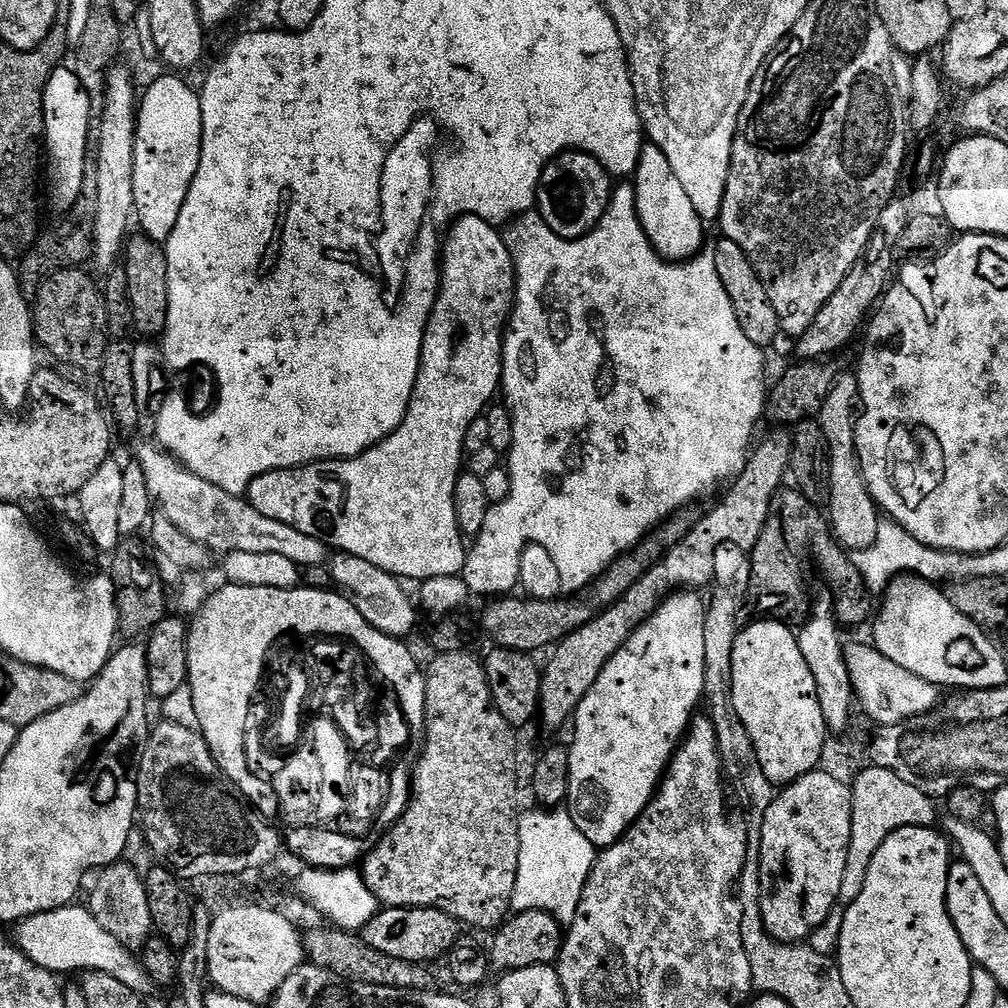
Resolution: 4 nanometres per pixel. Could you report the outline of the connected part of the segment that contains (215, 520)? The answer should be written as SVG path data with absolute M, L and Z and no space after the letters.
M159 443L144 444L134 456L142 474L146 478L146 490L150 490L155 507L162 511L163 519L169 520L182 534L186 534L209 553L227 554L282 554L290 562L300 565L301 569L319 564L327 565L330 560L330 549L318 538L286 526L274 518L266 518L244 497L235 496L206 478L198 478L190 469L184 467L171 452L165 452Z

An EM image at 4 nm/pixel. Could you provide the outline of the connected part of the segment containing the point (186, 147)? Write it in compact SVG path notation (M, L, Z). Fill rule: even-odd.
M168 74L172 76L160 76L148 88L148 93L143 93L142 99L138 104L138 115L136 118L136 144L133 150L133 206L135 208L134 216L138 221L140 219L139 231L143 235L149 236L151 240L157 242L167 242L170 234L174 234L174 226L178 226L178 214L182 214L182 206L186 202L186 194L190 190L190 186L194 182L194 174L198 174L198 162L202 154L202 106L200 105L200 98L197 89L191 88L184 80L179 80L179 75Z

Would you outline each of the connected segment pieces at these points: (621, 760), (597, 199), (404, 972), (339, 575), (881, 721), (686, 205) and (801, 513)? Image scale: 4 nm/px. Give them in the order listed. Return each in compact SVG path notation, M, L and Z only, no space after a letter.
M681 590L672 593L663 604L657 608L656 613L648 619L647 622L636 631L634 635L606 662L602 674L598 674L598 682L590 686L590 694L582 698L582 702L576 708L574 725L576 729L572 732L572 744L568 748L568 757L570 758L570 778L568 779L568 798L566 801L566 811L574 818L574 826L590 838L590 842L597 850L603 850L610 847L614 842L618 842L627 832L628 827L646 810L648 803L656 794L656 789L660 786L660 781L664 779L664 774L668 770L668 764L672 760L672 755L680 747L680 742L684 738L684 733L688 731L689 724L692 723L701 707L704 694L704 675L706 674L706 649L704 641L704 614L706 611L705 601L699 600L697 593L692 590Z
M564 152L544 169L536 191L536 208L554 234L564 240L578 240L581 236L587 236L604 217L613 191L613 177L590 154Z
M324 926L328 928L312 928L309 932L303 933L306 945L306 956L311 963L316 964L319 968L325 968L337 981L353 980L356 984L364 984L360 986L371 986L376 990L418 990L419 992L429 991L433 987L432 976L429 970L423 964L411 964L410 962L402 962L398 958L390 958L386 954L378 954L378 950L370 950L370 946L366 946L363 935L357 934L352 930L345 930L335 926Z
M336 554L331 557L330 571L332 583L341 593L347 594L358 614L370 622L382 634L397 638L408 638L412 627L416 624L417 605L404 593L405 585L397 577L386 570L374 566L374 562L366 562L366 558L358 558L347 554Z
M849 643L845 647L844 657L850 670L850 682L856 694L859 711L861 708L876 726L897 724L915 716L924 716L941 703L942 692L937 685L918 678L918 674L910 670L902 670L898 662L890 662L890 658L883 656L871 643Z
M651 142L641 147L640 161L634 173L634 187L640 224L644 227L652 249L660 256L669 262L683 262L705 247L706 224L698 214L697 205L690 202L690 194L686 194L682 182L678 182L666 155Z
M791 491L776 493L766 526L751 550L752 572L748 576L747 607L750 612L752 608L753 617L795 625L810 608L810 596L804 593L804 568L800 565L809 552L828 579L827 587L832 594L837 621L841 625L862 623L868 616L870 593L860 570L854 566L851 555L834 539L825 513L800 491Z

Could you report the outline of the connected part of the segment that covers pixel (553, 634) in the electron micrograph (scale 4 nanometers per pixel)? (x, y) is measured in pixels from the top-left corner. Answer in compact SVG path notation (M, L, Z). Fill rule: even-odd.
M677 514L665 520L655 534L641 540L631 552L620 556L600 576L599 580L589 584L579 594L554 600L534 600L521 598L519 595L516 597L516 594L508 594L503 598L496 598L485 603L488 605L485 606L484 613L480 616L480 624L484 627L485 634L493 640L491 642L493 645L510 650L537 654L536 652L542 651L543 648L551 649L560 641L565 640L574 630L586 626L586 622L594 619L599 612L606 611L611 604L618 602L618 598L622 598L648 570L655 566L657 560L664 555L667 549L673 548L683 539L694 523L693 517L684 515L688 514Z

